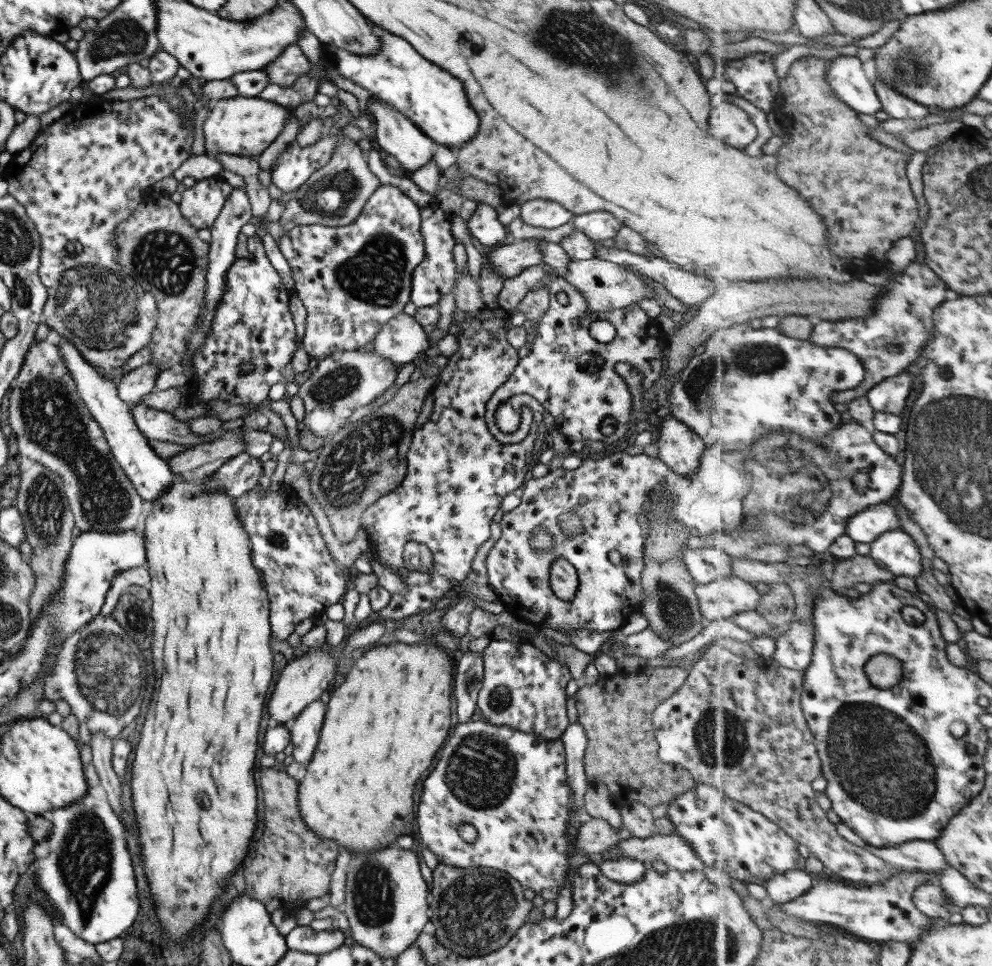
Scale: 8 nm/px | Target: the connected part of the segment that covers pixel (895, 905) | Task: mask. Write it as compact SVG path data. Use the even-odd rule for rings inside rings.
M937 870L931 872L904 871L888 882L878 886L847 886L841 882L815 882L806 894L799 895L795 900L778 904L767 900L771 907L781 907L787 914L814 923L827 926L839 926L855 934L859 938L879 942L905 942L912 948L925 936L925 932L933 926L933 917L926 915L915 907L912 896L919 886L931 884L939 877Z

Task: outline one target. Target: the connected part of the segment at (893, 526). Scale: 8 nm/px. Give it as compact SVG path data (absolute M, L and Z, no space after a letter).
M896 502L873 505L849 519L847 534L857 543L871 545L881 534L901 529Z

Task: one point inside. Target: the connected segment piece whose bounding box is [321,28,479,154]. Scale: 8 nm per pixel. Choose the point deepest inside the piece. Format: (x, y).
(429, 96)

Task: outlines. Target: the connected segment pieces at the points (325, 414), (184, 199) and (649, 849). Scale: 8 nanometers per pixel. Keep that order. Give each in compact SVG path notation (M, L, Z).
M365 349L335 351L313 363L298 386L297 396L303 401L305 414L301 427L322 439L339 431L347 418L360 406L375 401L395 380L398 370L391 361Z
M214 175L196 180L195 184L180 193L177 203L183 218L196 230L210 228L217 218L227 194L230 192L228 180Z
M677 833L657 834L644 839L630 837L619 840L609 850L601 852L598 856L589 857L589 859L603 862L605 859L617 859L619 857L633 858L641 862L661 860L667 868L681 872L705 871L703 861L695 855L693 847Z

